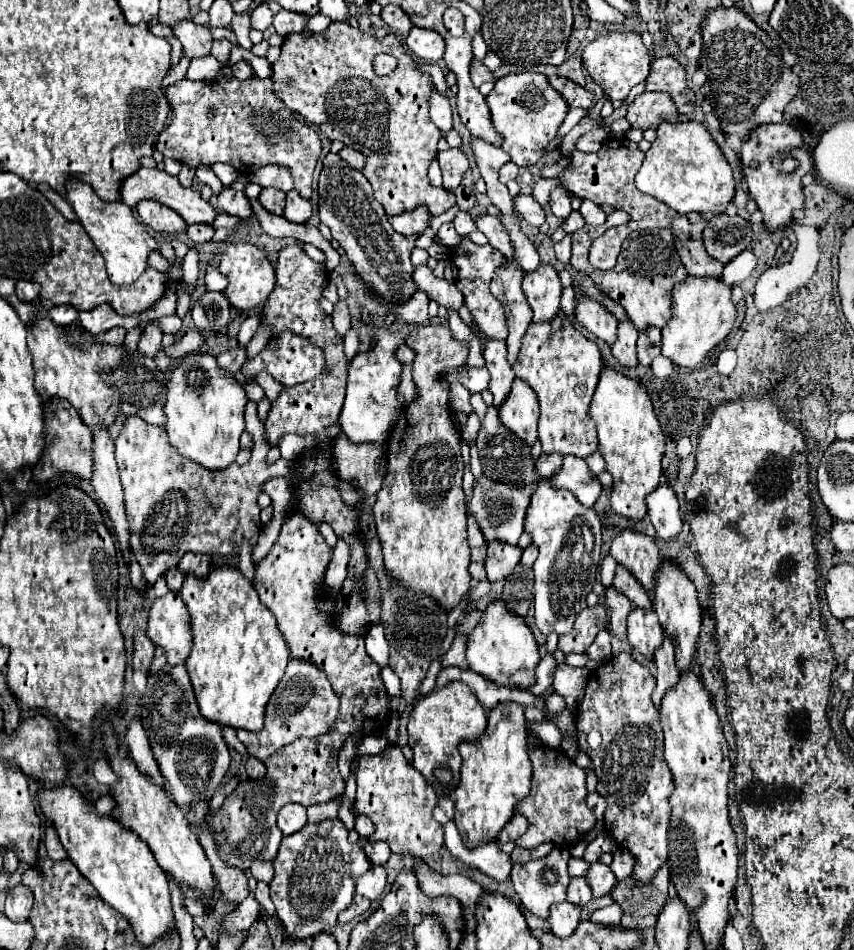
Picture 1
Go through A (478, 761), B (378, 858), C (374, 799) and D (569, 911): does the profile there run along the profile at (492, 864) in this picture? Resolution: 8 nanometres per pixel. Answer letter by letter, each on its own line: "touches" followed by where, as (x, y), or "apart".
A: touches (463, 841)
B: apart
C: touches (443, 837)
D: apart

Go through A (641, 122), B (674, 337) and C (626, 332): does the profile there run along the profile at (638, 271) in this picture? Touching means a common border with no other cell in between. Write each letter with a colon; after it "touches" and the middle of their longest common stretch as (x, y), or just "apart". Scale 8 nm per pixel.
A: apart
B: touches (671, 299)
C: touches (634, 323)

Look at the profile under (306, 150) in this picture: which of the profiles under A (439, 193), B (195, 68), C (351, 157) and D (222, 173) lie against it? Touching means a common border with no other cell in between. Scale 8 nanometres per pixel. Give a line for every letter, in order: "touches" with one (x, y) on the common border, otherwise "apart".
A: touches (282, 101)
B: touches (198, 81)
C: apart
D: touches (229, 164)

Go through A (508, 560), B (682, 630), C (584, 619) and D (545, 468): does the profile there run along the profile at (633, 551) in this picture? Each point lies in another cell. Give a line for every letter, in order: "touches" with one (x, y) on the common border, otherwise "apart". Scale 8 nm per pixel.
A: apart
B: touches (655, 577)
C: apart
D: apart

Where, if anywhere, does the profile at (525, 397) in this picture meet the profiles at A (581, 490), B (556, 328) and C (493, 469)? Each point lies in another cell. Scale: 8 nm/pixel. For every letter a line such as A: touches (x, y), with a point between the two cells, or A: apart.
A: apart
B: touches (536, 401)
C: touches (512, 430)

